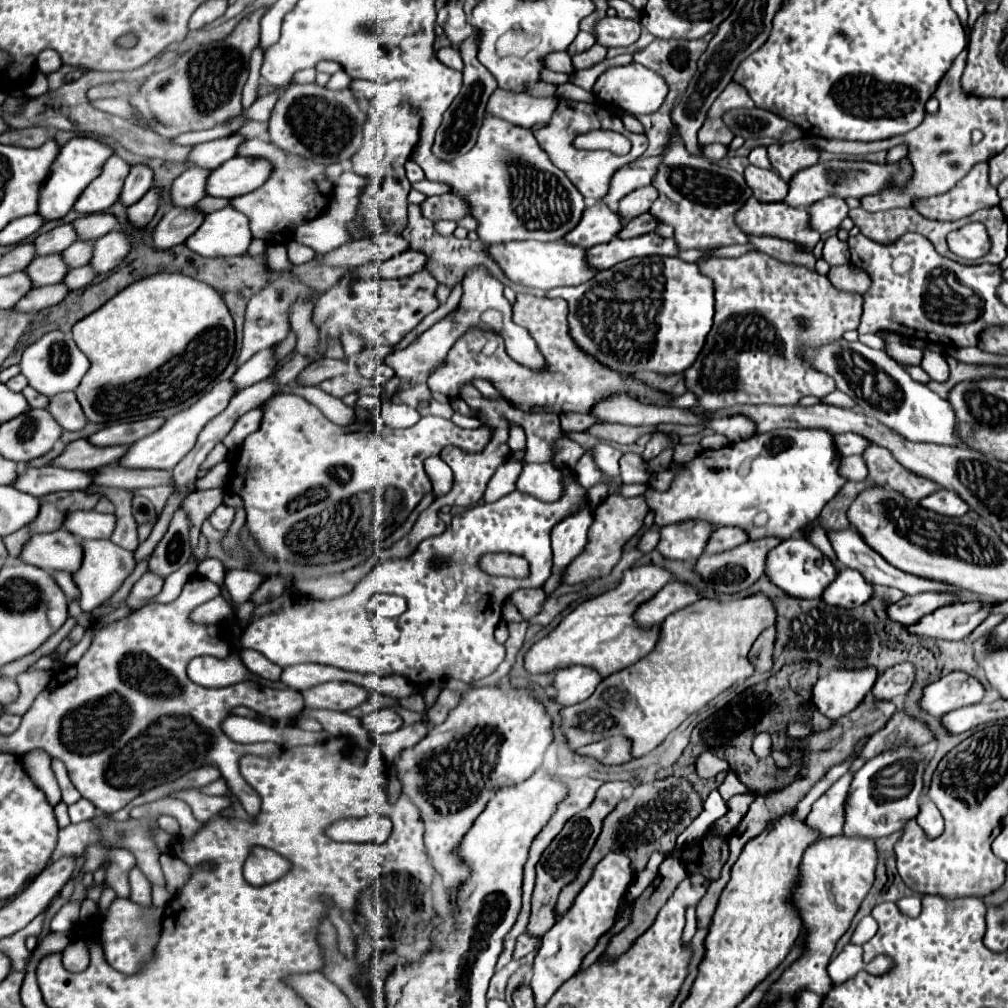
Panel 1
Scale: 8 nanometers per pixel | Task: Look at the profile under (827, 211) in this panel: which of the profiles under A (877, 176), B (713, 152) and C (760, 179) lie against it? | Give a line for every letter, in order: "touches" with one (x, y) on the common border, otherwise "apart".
A: touches (826, 197)
B: apart
C: apart

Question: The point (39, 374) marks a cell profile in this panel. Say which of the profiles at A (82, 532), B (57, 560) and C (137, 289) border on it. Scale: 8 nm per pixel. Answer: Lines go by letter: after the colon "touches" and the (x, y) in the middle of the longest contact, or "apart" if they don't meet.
A: apart
B: apart
C: touches (86, 358)

